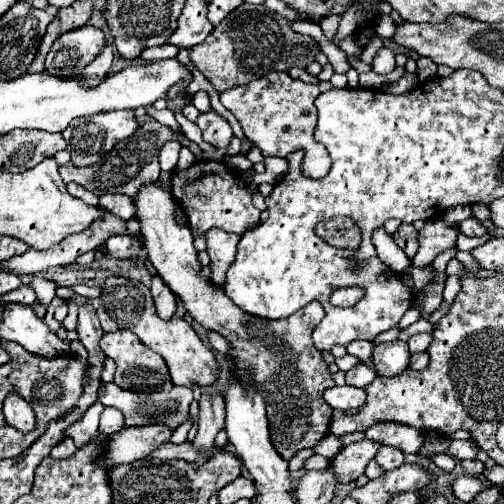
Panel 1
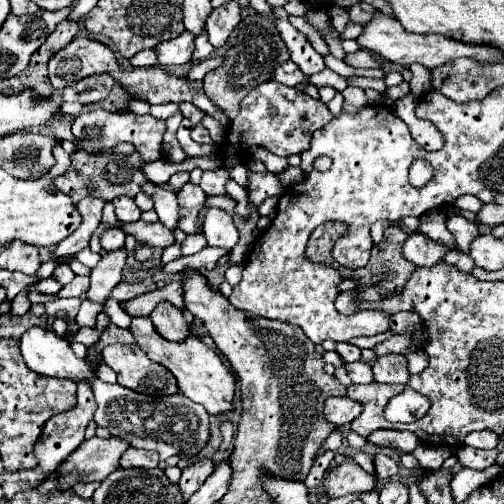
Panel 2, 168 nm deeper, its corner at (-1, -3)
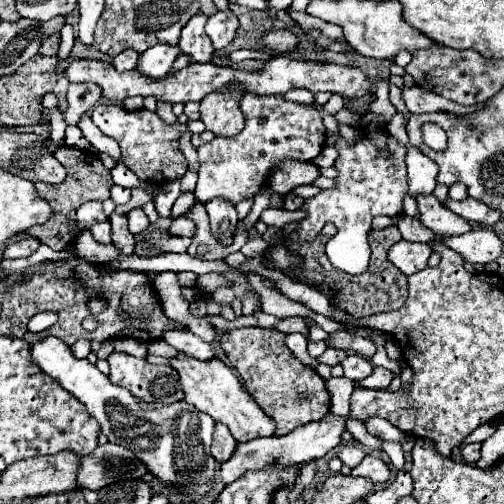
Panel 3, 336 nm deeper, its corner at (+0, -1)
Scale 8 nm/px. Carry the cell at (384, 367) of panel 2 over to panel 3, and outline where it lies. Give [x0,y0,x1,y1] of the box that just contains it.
[360,367,394,389]

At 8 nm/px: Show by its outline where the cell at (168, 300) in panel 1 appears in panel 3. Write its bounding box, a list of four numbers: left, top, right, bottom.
[162,329,214,359]

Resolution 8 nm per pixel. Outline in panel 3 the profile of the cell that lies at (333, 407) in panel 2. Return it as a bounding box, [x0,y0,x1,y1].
[220,411,346,485]

